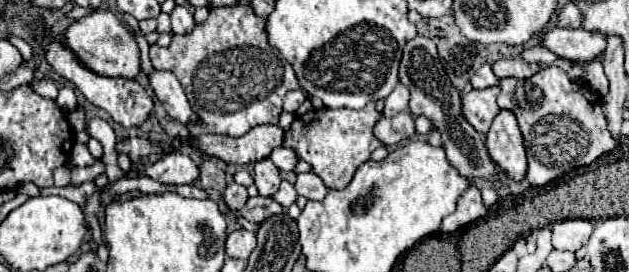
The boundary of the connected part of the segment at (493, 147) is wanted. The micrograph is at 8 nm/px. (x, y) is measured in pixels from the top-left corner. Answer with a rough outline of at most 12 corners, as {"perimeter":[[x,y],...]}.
{"perimeter":[[496,114],[486,134],[492,160],[508,178],[526,176],[516,116]]}

